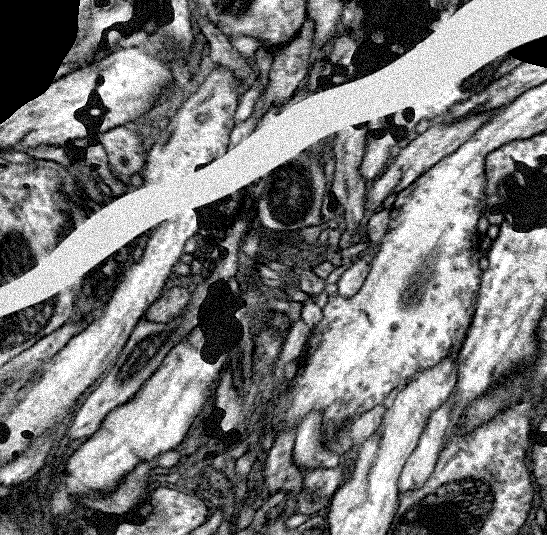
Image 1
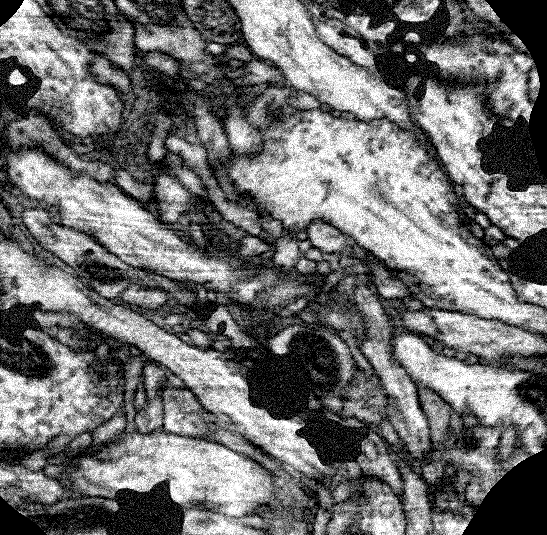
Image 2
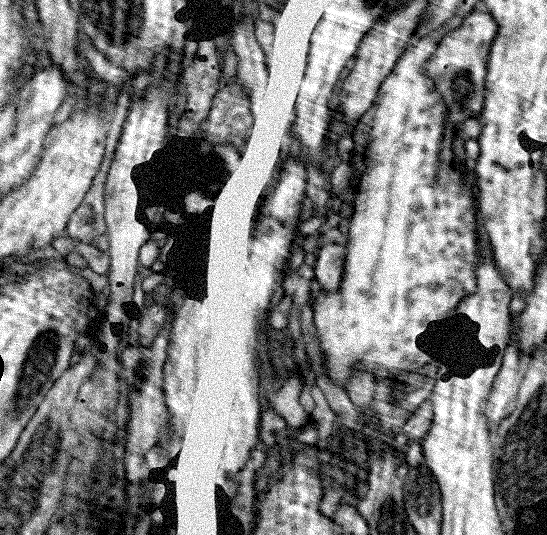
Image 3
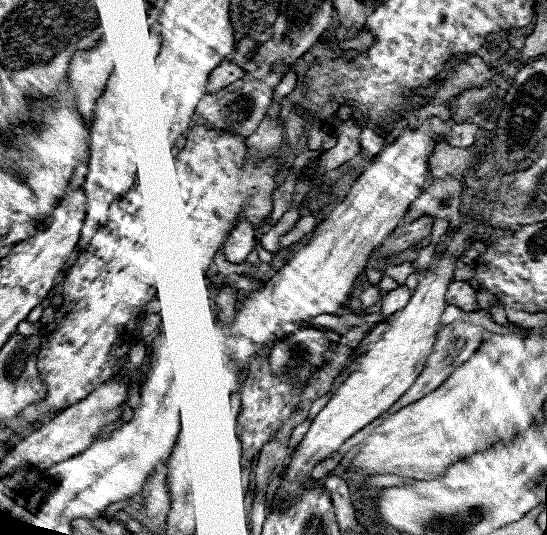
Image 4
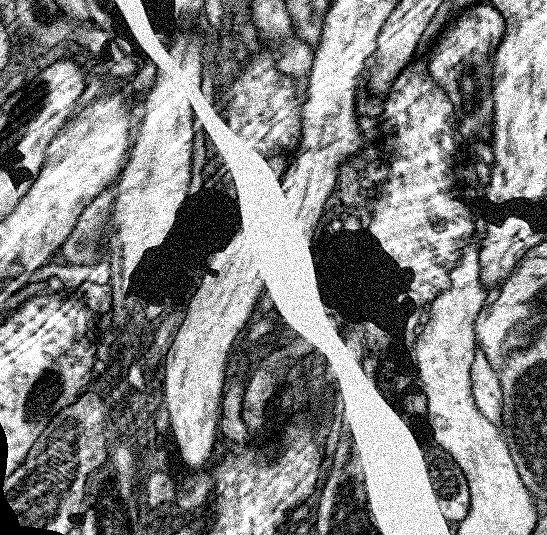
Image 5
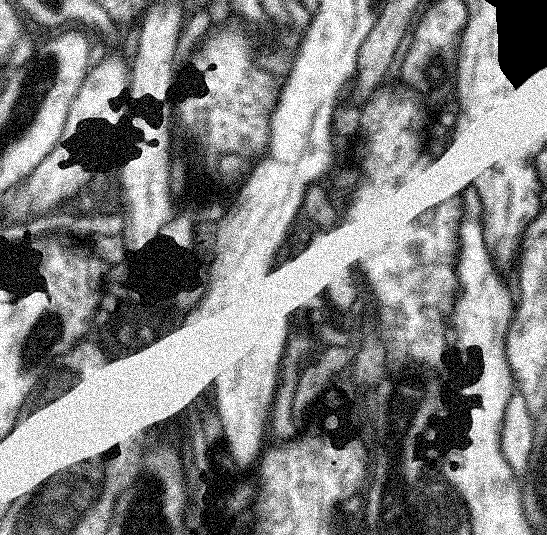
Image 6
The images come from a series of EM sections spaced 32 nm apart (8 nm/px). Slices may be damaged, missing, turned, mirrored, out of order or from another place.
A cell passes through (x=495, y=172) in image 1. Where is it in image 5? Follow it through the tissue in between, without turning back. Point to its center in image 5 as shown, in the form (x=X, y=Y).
(x=463, y=60)

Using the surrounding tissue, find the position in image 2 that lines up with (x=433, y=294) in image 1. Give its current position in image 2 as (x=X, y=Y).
(x=400, y=183)

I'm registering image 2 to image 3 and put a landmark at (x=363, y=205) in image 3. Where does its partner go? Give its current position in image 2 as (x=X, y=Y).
(x=384, y=250)

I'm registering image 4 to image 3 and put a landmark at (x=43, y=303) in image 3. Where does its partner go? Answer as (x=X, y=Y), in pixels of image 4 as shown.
(x=539, y=271)

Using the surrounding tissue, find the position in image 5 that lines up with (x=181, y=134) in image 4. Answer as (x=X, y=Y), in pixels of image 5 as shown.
(x=420, y=338)

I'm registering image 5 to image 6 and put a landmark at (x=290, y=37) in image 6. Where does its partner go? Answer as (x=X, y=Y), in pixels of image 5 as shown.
(x=312, y=27)

